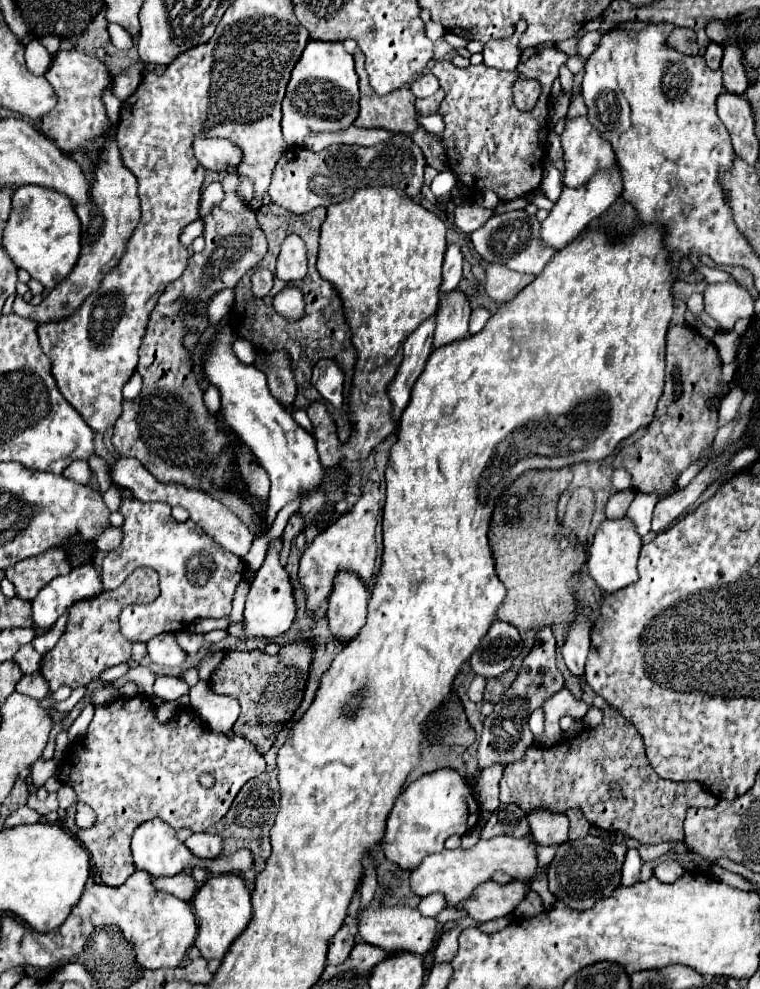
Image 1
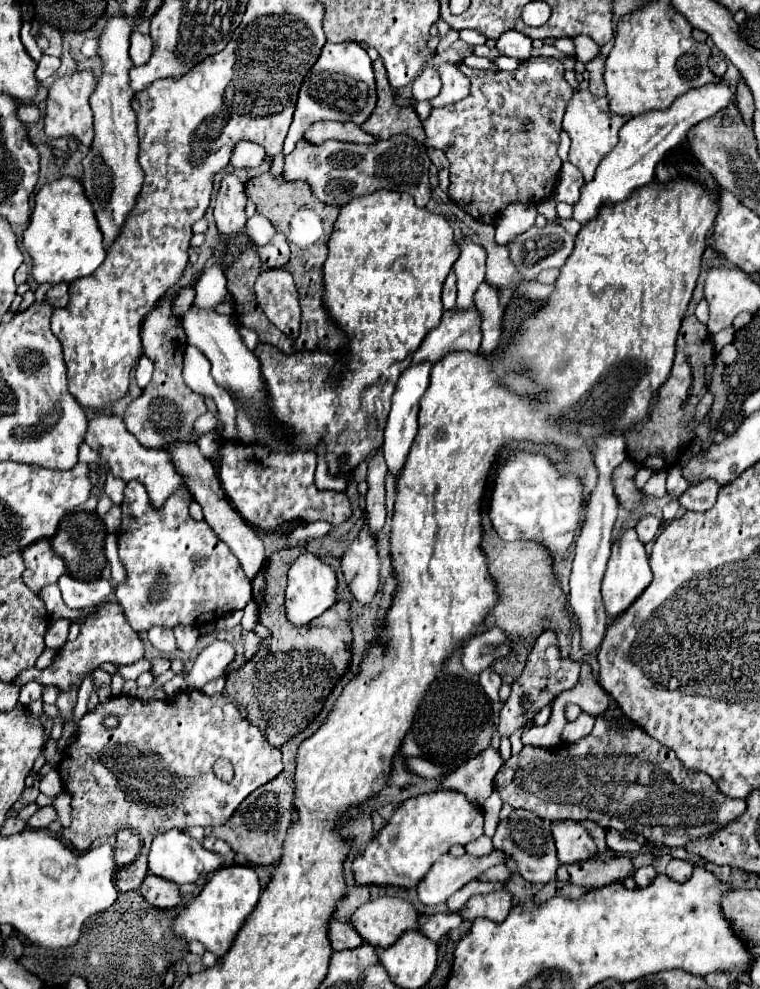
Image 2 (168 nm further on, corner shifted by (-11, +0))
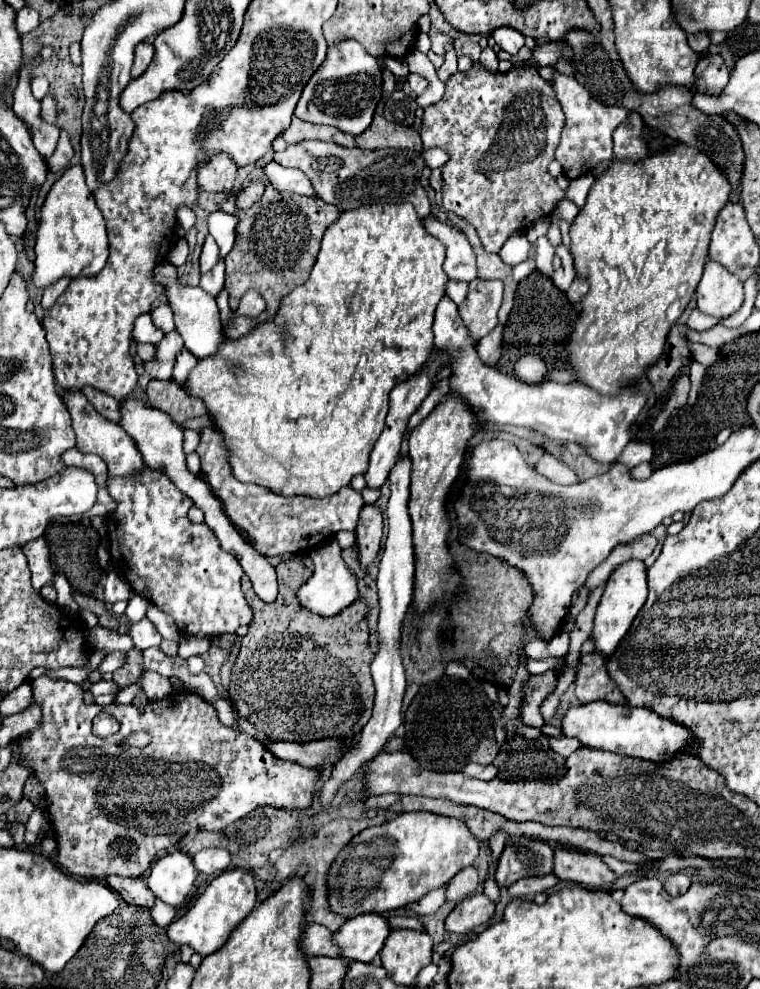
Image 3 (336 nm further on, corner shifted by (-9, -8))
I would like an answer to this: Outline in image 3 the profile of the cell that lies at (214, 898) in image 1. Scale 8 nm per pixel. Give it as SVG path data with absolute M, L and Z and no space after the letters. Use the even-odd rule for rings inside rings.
M244 869L222 871L216 879L210 881L206 891L192 905L192 909L184 917L180 917L178 921L170 923L168 939L176 945L192 947L202 957L212 955L214 951L218 951L226 943L230 933L254 909L254 905L256 905L254 877Z

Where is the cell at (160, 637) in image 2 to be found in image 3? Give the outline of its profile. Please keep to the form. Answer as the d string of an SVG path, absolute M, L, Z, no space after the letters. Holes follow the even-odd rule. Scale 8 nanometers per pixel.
M142 619L140 623L134 623L130 627L130 637L134 641L134 647L138 647L140 651L144 651L148 647L158 647L162 643L160 633L156 631L156 627L148 619Z

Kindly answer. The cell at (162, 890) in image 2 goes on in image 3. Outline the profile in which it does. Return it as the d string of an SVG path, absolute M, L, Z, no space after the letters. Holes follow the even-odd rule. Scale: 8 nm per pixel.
M108 877L108 885L118 891L118 895L138 907L152 907L154 895L148 891L148 885L144 879L122 879L122 877Z

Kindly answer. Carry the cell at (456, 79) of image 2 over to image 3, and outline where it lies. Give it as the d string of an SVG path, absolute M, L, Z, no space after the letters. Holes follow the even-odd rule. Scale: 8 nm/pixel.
M448 45L446 47L446 61L444 61L444 65L438 69L438 79L440 81L448 81L458 69L456 69L456 53L454 53L454 49L452 49L452 45Z

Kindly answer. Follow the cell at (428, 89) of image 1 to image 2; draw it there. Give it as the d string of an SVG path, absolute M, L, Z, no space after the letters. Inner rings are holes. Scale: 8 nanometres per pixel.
M426 67L412 81L412 97L416 101L430 101L440 93L440 77L434 67Z

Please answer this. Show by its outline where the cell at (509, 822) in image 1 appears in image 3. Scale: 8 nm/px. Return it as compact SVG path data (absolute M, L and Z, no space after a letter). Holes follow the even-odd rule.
M516 837L506 843L496 869L496 881L502 887L512 885L516 879L532 875L548 875L554 869L552 847L534 837Z

